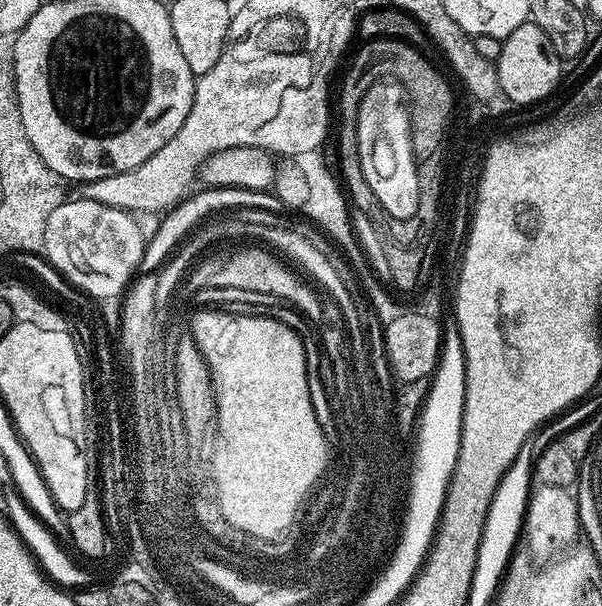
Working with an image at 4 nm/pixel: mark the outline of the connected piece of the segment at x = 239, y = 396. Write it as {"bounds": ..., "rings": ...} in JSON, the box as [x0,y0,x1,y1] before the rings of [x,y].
{"bounds":[191,308,324,538],"rings":[[[200,308],[195,311],[191,318],[191,332],[193,340],[195,340],[205,362],[208,365],[210,376],[212,377],[212,386],[216,396],[216,419],[214,423],[215,438],[217,446],[220,448],[220,454],[216,454],[216,474],[220,474],[220,494],[224,494],[224,514],[228,514],[228,518],[232,518],[232,522],[236,522],[236,526],[244,526],[244,530],[252,530],[252,534],[264,534],[264,538],[272,538],[272,534],[281,534],[284,526],[288,526],[292,522],[292,510],[297,510],[300,503],[300,493],[308,491],[308,486],[314,485],[316,474],[320,474],[320,469],[324,467],[324,442],[322,441],[322,431],[316,430],[316,421],[319,417],[315,415],[314,404],[311,400],[311,392],[313,387],[306,380],[306,356],[304,355],[304,339],[298,333],[295,334],[290,327],[284,322],[279,322],[276,316],[260,317],[252,315],[249,312],[232,312],[236,314],[227,314],[229,312],[224,308]]]}

